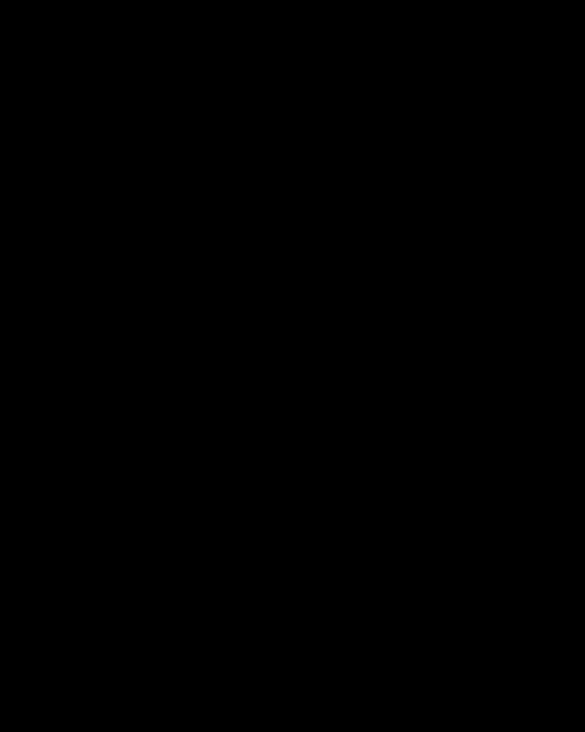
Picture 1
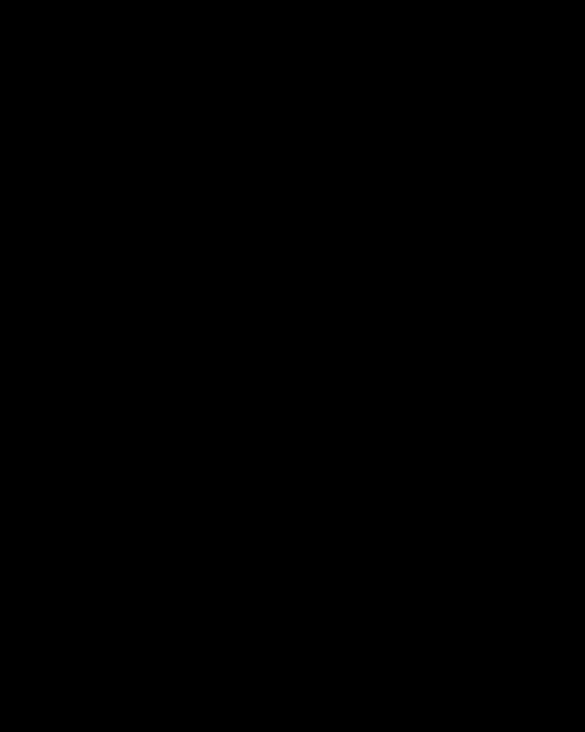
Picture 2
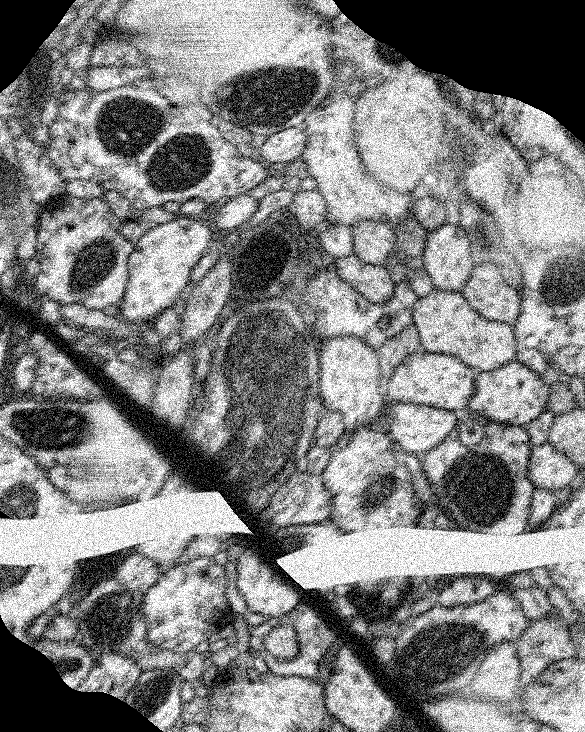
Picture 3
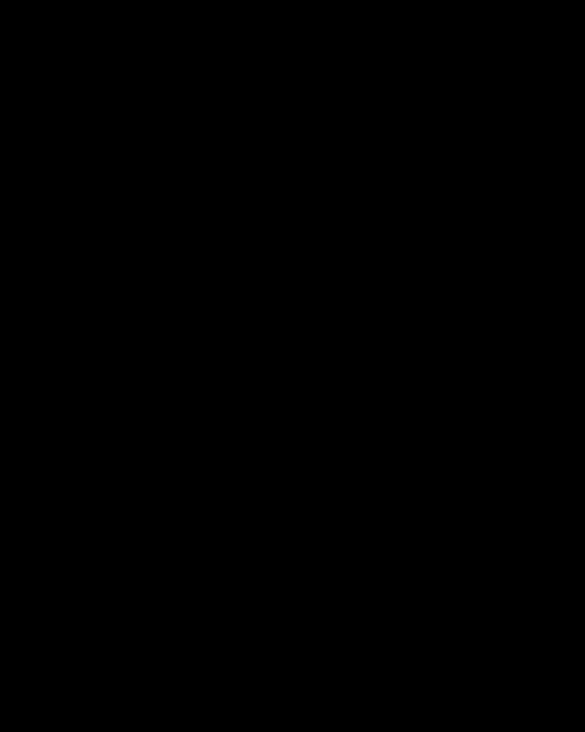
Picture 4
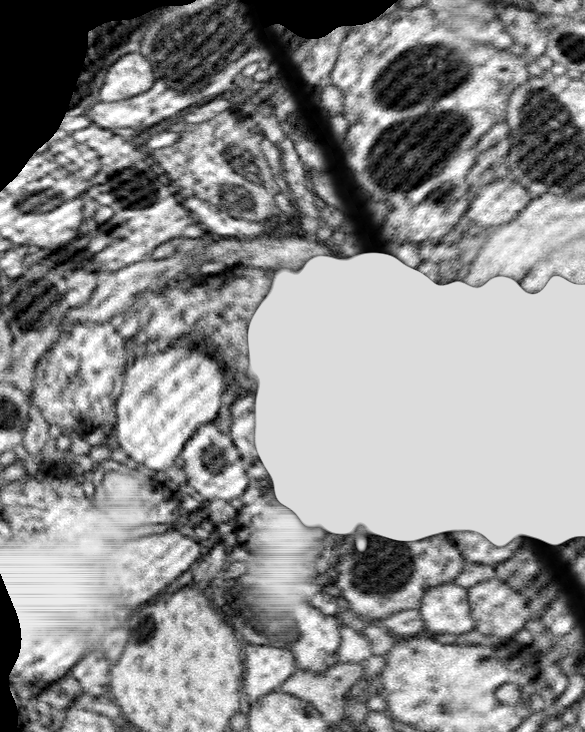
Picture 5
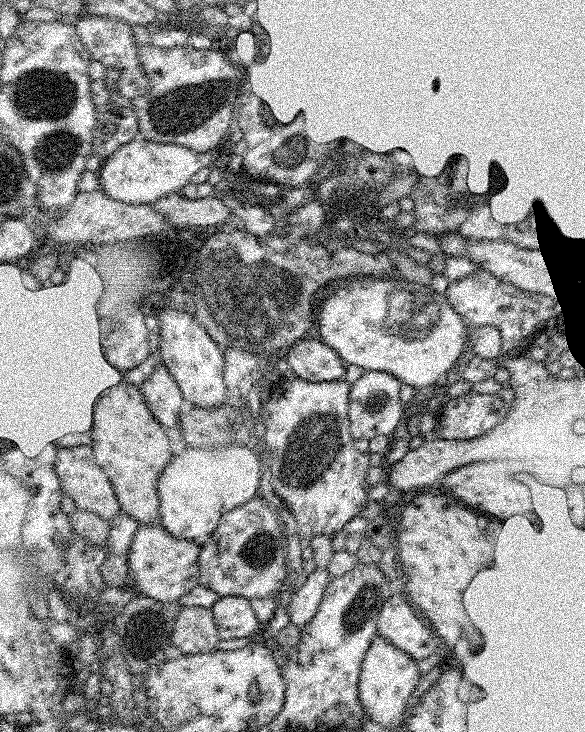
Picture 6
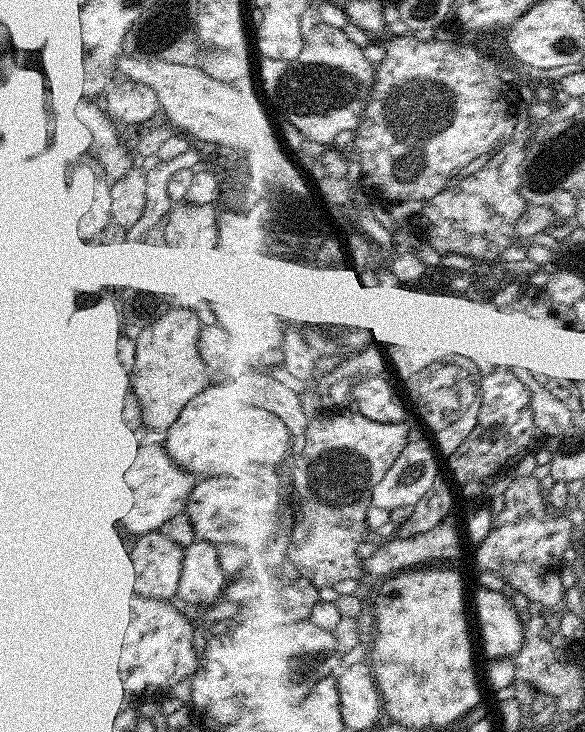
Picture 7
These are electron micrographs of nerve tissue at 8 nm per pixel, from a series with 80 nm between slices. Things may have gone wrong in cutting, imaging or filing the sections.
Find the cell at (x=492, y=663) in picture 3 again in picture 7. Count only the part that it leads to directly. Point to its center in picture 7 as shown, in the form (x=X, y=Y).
(x=359, y=702)

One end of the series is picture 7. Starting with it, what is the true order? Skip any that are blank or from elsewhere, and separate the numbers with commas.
7, 6, 5, 3

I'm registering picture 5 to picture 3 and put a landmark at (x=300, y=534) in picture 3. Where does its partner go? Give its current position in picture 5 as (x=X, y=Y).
(x=228, y=456)

